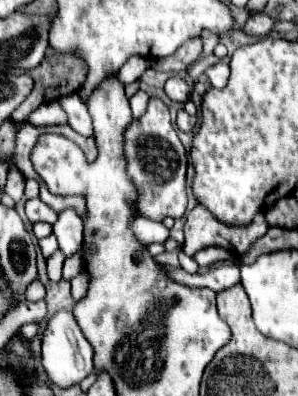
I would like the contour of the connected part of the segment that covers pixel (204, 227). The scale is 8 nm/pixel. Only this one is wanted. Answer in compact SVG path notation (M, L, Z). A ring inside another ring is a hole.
M196 205L188 215L186 215L186 225L184 225L184 247L182 251L186 255L194 255L196 251L204 247L224 247L232 249L234 255L242 255L250 249L250 245L260 239L268 231L268 223L264 213L256 213L252 219L252 225L244 227L228 227L220 225L208 209L202 205Z

